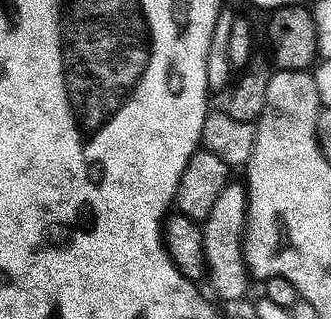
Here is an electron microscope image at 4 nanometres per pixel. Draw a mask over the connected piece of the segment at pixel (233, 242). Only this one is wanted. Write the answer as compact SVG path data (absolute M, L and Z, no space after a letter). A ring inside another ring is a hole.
M230 183L226 191L222 191L222 196L218 198L218 203L214 207L210 219L202 222L204 230L204 258L208 264L207 284L212 284L212 289L216 292L215 300L220 303L230 301L242 301L249 296L248 281L250 274L248 265L244 262L244 235L248 232L248 190L243 184Z

